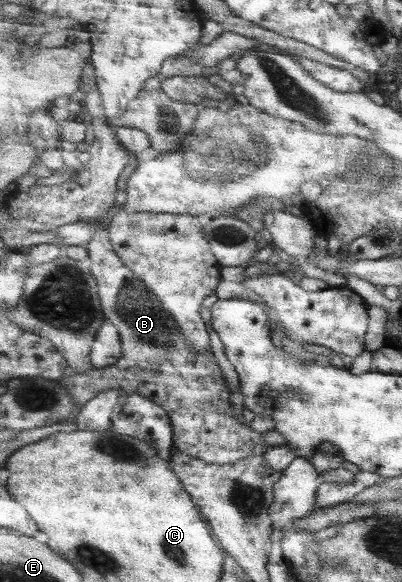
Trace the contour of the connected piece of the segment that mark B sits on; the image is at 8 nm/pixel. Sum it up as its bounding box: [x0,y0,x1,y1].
[61,224,270,464]

